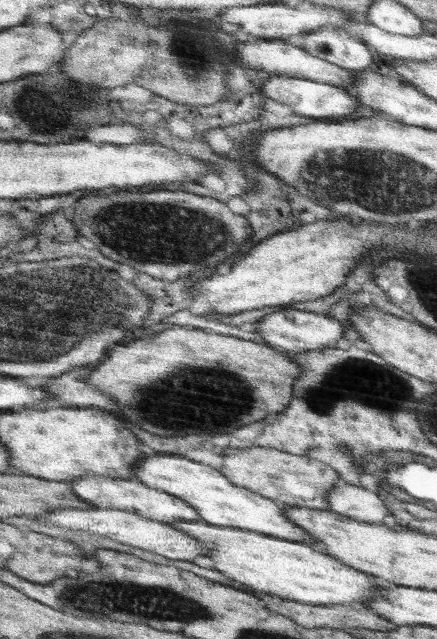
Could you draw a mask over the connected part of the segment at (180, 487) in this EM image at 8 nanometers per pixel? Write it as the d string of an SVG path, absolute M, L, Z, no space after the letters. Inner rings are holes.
M159 454L157 458L149 456L149 458L141 460L132 476L139 477L143 483L147 483L151 487L171 491L171 495L185 499L190 506L198 510L200 521L213 526L252 530L291 541L314 542L314 536L307 534L304 528L300 528L292 520L288 520L286 512L292 508L291 506L250 491L247 487L231 483L231 480L216 467L204 465L185 457L177 458L177 456L169 456L169 454L167 456Z

